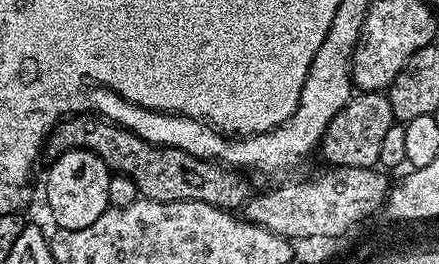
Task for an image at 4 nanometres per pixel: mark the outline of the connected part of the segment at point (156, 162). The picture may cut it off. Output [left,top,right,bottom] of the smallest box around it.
[43,114,251,210]

